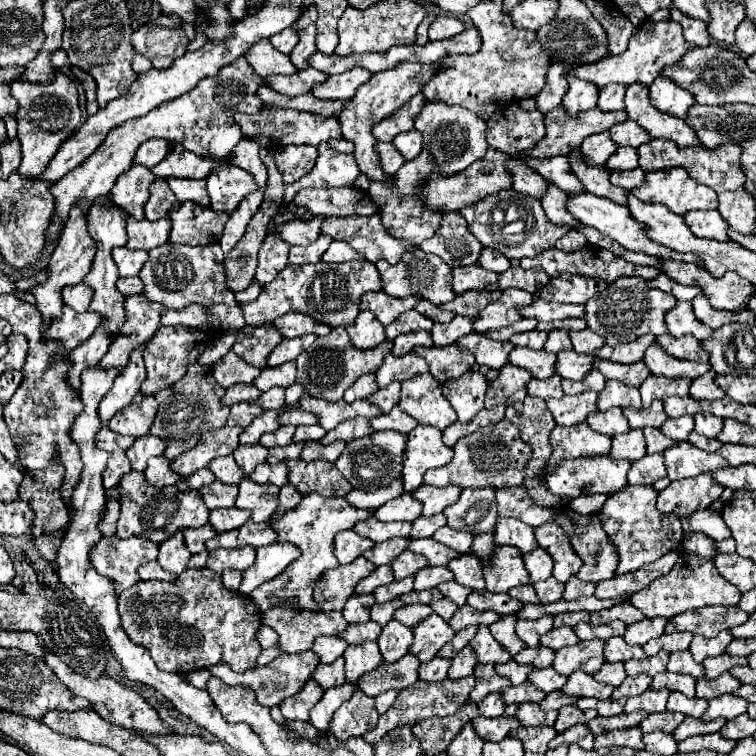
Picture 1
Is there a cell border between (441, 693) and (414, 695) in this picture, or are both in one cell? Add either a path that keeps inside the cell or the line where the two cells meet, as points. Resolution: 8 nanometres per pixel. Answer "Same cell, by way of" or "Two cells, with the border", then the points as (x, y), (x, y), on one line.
Same cell, by way of (426, 700)

